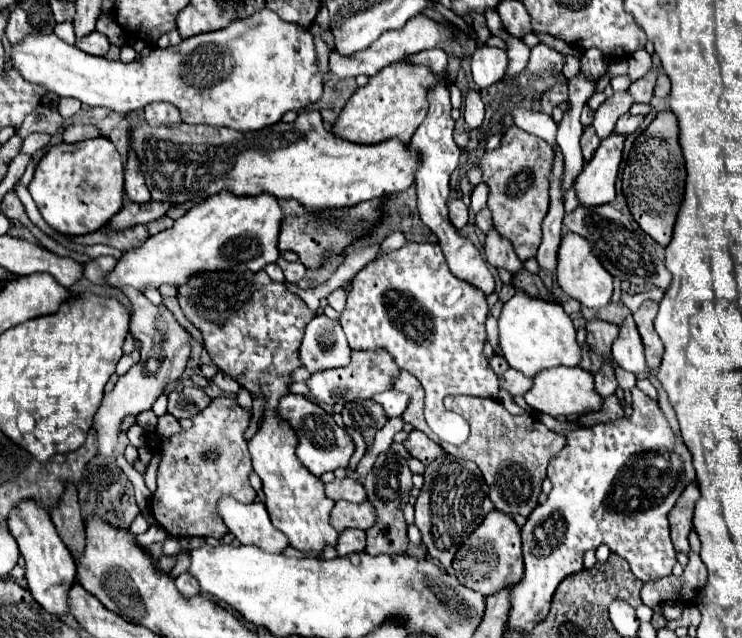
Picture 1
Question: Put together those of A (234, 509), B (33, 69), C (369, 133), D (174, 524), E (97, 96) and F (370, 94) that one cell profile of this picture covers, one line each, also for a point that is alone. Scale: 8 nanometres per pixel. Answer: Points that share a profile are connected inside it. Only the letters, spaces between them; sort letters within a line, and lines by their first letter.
A
B E
C F
D

